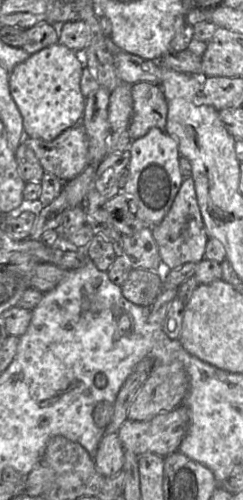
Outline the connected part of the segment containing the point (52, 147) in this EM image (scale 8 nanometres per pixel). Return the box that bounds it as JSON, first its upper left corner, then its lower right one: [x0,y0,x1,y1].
[22,123,88,182]

